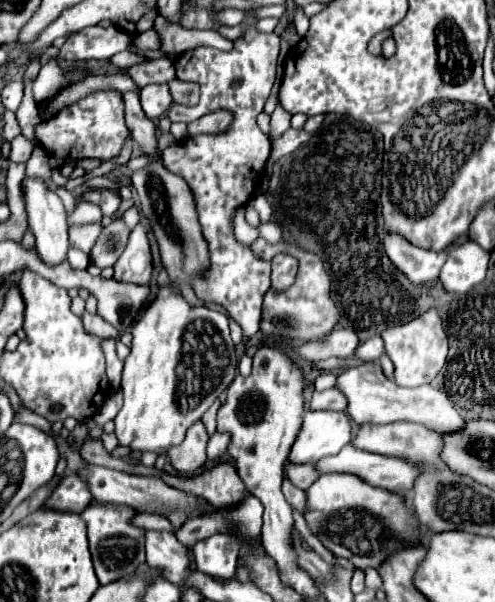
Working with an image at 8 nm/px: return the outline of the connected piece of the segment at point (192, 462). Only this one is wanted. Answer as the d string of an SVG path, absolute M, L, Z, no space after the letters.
M196 420L188 428L182 444L172 446L168 450L168 456L170 456L174 470L180 472L180 474L198 472L206 462L206 444L208 444L206 426L204 426L202 420Z

